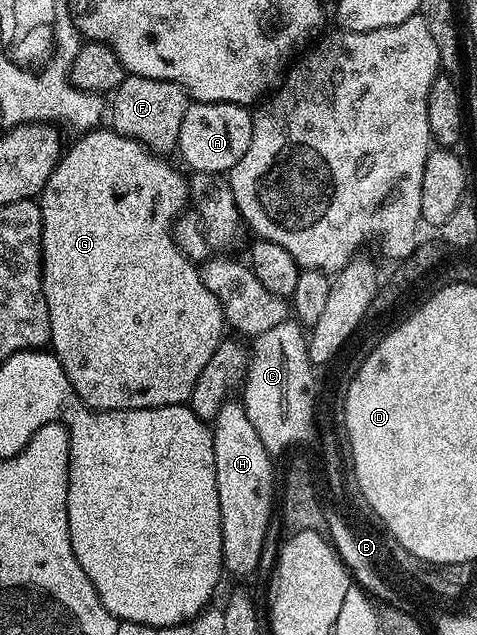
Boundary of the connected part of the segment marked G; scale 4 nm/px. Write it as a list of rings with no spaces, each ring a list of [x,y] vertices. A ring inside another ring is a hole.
[[[96,126],[90,132],[84,132],[60,156],[57,166],[53,170],[53,174],[49,174],[49,182],[45,182],[43,191],[38,197],[37,203],[41,210],[41,218],[43,219],[43,229],[41,230],[41,246],[43,247],[43,293],[45,294],[45,302],[49,306],[49,326],[51,327],[51,338],[49,341],[50,351],[54,352],[55,357],[61,362],[61,366],[65,370],[65,374],[69,378],[69,382],[73,386],[73,390],[81,398],[81,402],[89,408],[94,408],[97,412],[120,412],[121,410],[129,410],[130,408],[164,408],[165,406],[173,406],[174,404],[186,405],[190,401],[193,394],[193,386],[200,376],[201,370],[205,370],[209,358],[213,358],[213,350],[217,350],[217,346],[225,339],[225,321],[223,311],[221,310],[221,302],[217,302],[217,298],[213,298],[213,294],[209,294],[209,290],[205,290],[205,282],[201,282],[198,267],[192,260],[183,253],[175,244],[175,233],[173,231],[173,222],[183,215],[189,204],[187,194],[188,177],[182,176],[173,165],[170,159],[164,158],[162,155],[156,154],[148,150],[148,148],[140,141],[133,137],[123,136],[121,133],[112,130],[110,127]]]

